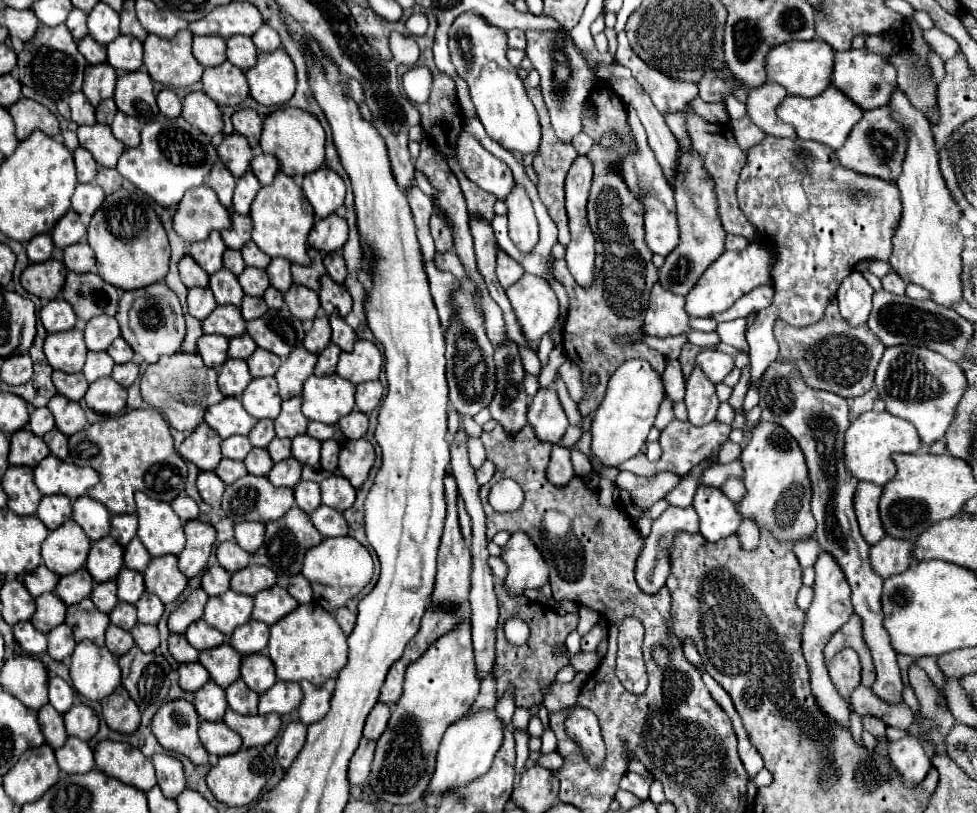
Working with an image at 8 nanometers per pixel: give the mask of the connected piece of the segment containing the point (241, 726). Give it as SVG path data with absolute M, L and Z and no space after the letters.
M228 709L224 715L224 723L242 737L244 747L264 747L280 731L280 715L276 713L240 715Z

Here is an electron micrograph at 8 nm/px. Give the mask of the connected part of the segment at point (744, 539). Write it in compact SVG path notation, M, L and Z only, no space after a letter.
M746 519L740 527L738 527L738 537L740 537L740 545L746 549L746 551L752 551L758 547L758 537L760 537L760 531L756 527L754 521Z

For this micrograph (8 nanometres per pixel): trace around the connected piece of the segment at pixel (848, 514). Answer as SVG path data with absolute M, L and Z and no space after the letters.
M772 363L766 373L760 387L760 407L762 417L760 421L770 421L780 427L784 427L800 445L806 465L808 465L808 477L812 483L812 515L818 523L816 527L816 541L822 551L830 553L840 569L844 571L844 577L848 579L850 591L852 591L852 607L854 613L860 615L864 625L864 639L872 653L874 665L876 665L876 681L872 685L872 691L884 699L886 703L902 703L902 677L900 667L896 663L896 651L890 645L890 639L882 627L882 607L880 607L880 595L882 595L882 579L872 571L868 561L870 545L864 543L856 515L854 515L854 491L858 481L846 471L844 467L844 431L848 429L848 401L844 397L838 397L828 391L810 389L798 369L792 363Z

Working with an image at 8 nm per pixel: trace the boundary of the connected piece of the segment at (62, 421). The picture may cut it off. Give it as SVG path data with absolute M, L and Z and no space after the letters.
M54 395L48 403L48 409L56 419L56 429L60 429L66 437L78 433L88 425L84 409L76 401L66 399L64 395Z

